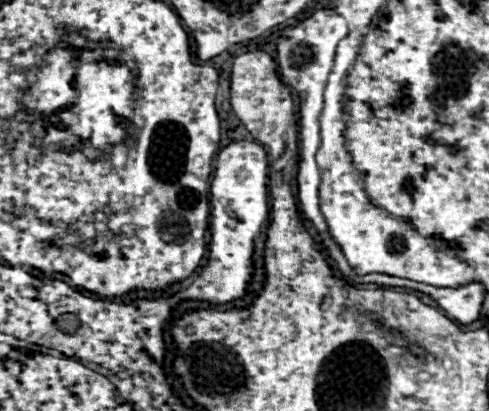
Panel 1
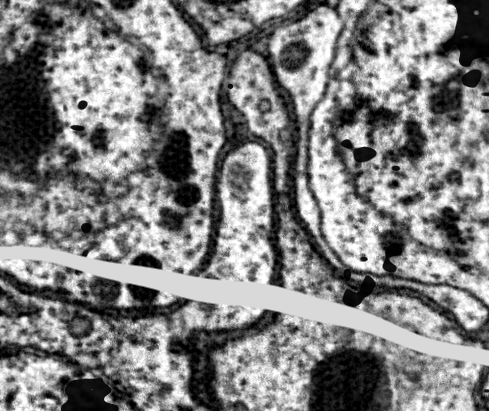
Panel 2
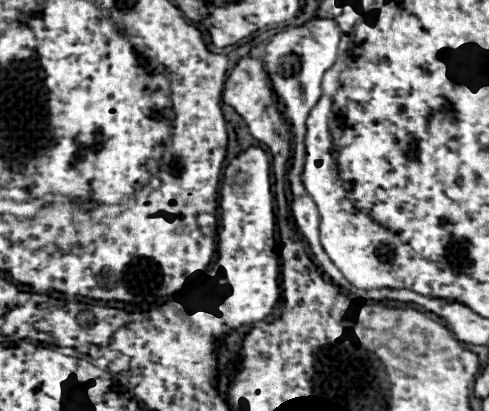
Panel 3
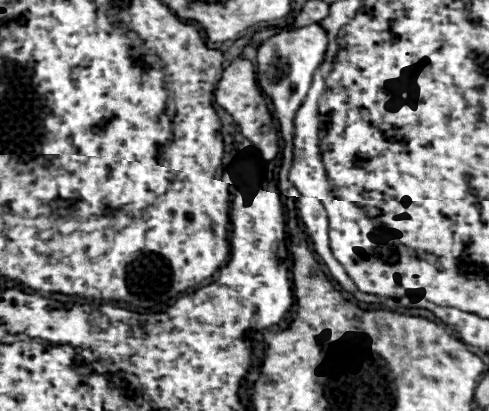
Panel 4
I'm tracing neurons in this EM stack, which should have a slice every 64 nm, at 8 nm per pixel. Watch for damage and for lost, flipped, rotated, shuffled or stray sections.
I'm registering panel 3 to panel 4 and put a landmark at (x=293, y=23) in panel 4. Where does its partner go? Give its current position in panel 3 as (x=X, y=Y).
(x=301, y=23)

